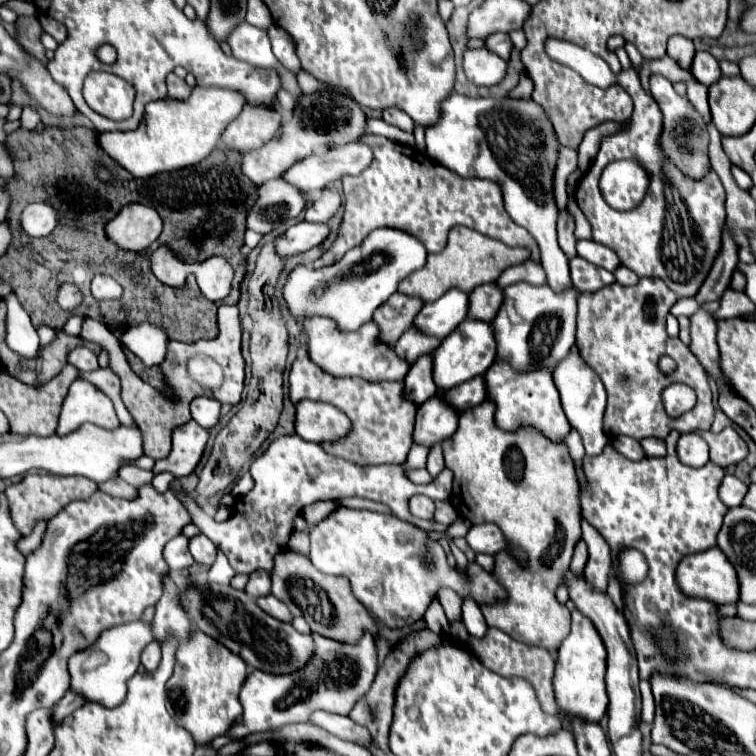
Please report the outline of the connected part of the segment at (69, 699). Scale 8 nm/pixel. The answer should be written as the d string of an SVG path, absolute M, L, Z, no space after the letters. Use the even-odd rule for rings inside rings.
M68 689L68 693L54 705L54 721L64 719L66 715L80 709L84 703L86 703L84 697L76 697L76 693L72 693L72 689Z

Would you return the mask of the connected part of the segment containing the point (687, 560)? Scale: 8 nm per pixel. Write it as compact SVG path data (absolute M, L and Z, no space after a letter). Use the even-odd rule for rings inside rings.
M710 547L706 551L682 557L682 561L676 567L676 583L678 583L680 591L686 597L708 599L708 601L712 601L716 605L720 605L720 603L736 603L738 601L738 577L736 577L736 571L730 565L728 557L718 547Z

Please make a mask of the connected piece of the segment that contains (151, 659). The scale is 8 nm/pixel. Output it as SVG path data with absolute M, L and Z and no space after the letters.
M150 643L146 645L144 653L142 653L142 665L146 671L154 671L160 663L160 645L158 643Z

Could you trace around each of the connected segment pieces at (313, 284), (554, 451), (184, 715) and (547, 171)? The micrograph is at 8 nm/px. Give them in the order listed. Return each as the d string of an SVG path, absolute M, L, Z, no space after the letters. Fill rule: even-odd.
M376 229L362 241L362 245L350 249L344 259L334 265L320 269L306 265L294 267L282 287L282 295L292 317L328 317L340 331L356 331L372 319L376 307L396 291L404 277L426 263L426 255L428 251L424 245L410 233Z
M484 401L484 403L476 405L476 407L466 409L466 411L460 413L460 421L458 421L458 429L456 429L456 433L454 433L450 439L442 441L442 449L444 449L446 467L454 473L454 483L449 497L452 505L454 487L459 487L457 488L457 497L459 500L457 512L459 515L466 517L470 523L496 523L496 525L498 525L502 530L502 533L504 533L506 541L508 541L510 545L522 549L522 551L528 555L528 561L526 561L526 563L520 563L520 561L512 555L510 549L504 549L503 552L494 556L494 571L492 571L492 575L494 575L496 581L500 581L500 585L504 587L506 597L500 599L500 601L494 601L494 605L480 605L482 615L484 615L488 627L498 627L498 629L502 629L504 633L508 633L512 639L516 639L516 641L524 641L526 645L542 647L542 649L546 649L546 651L550 651L550 653L554 655L556 649L560 647L560 643L564 641L564 637L570 633L570 611L568 611L566 605L558 603L558 599L556 599L556 589L558 589L558 585L560 585L560 573L564 573L564 569L568 569L570 559L572 559L574 545L576 545L576 541L580 539L580 499L578 499L580 489L578 489L578 479L576 479L574 463L572 463L570 455L568 455L568 447L566 447L566 445L550 443L544 435L536 433L534 429L520 429L518 433L508 433L508 431L498 429L496 423L494 423L494 403L492 403L492 401Z
M192 631L192 637L188 641L184 641L176 651L176 667L174 667L172 677L166 683L166 709L178 725L182 725L184 729L188 729L192 733L196 743L204 745L206 741L212 741L214 737L224 735L230 729L230 725L240 717L238 693L240 693L240 687L242 687L248 671L250 671L248 665L244 661L240 661L240 657L236 657L236 653L232 653L230 649L224 649L224 645L220 645L220 641L212 639L210 635L206 635L202 631Z
M452 93L440 103L440 121L426 129L428 155L460 177L492 179L502 187L508 215L524 227L538 243L546 283L552 291L572 289L568 257L556 241L558 209L552 193L558 141L544 109L532 99L484 99Z

